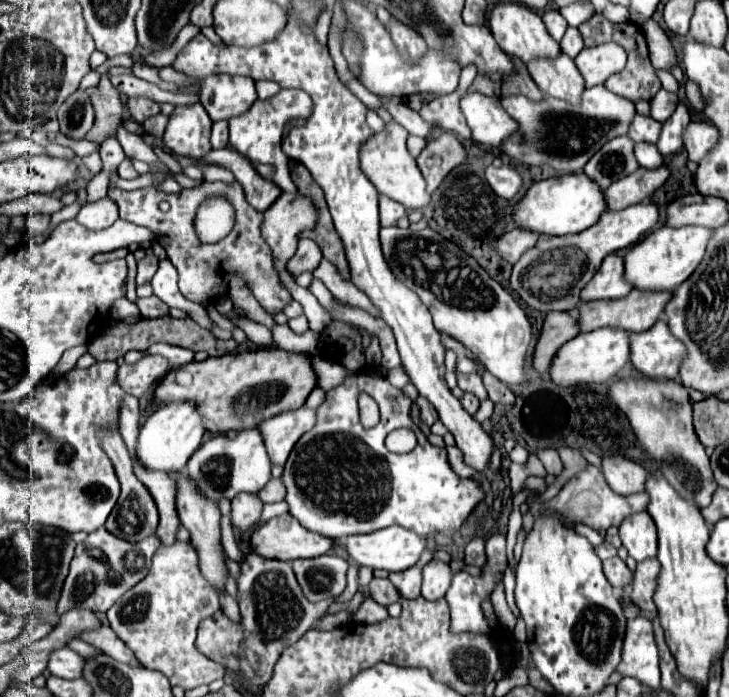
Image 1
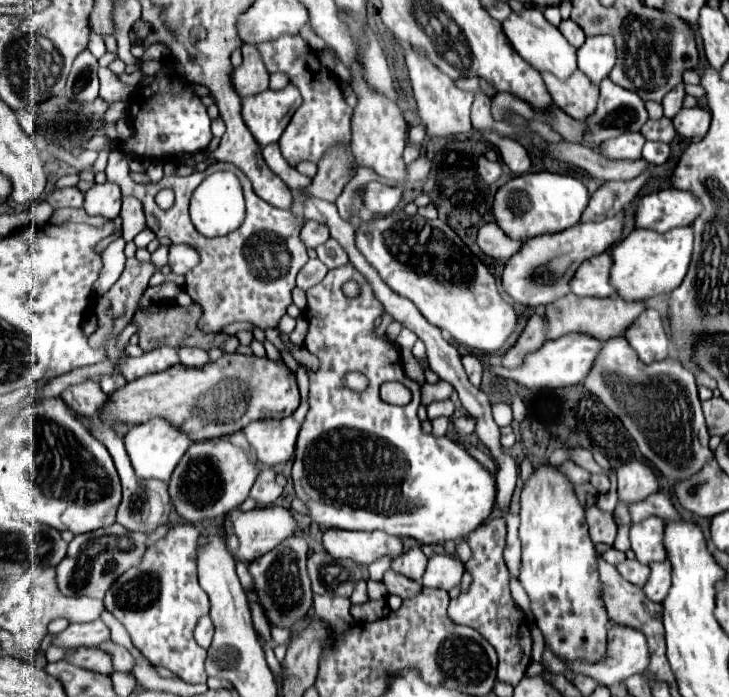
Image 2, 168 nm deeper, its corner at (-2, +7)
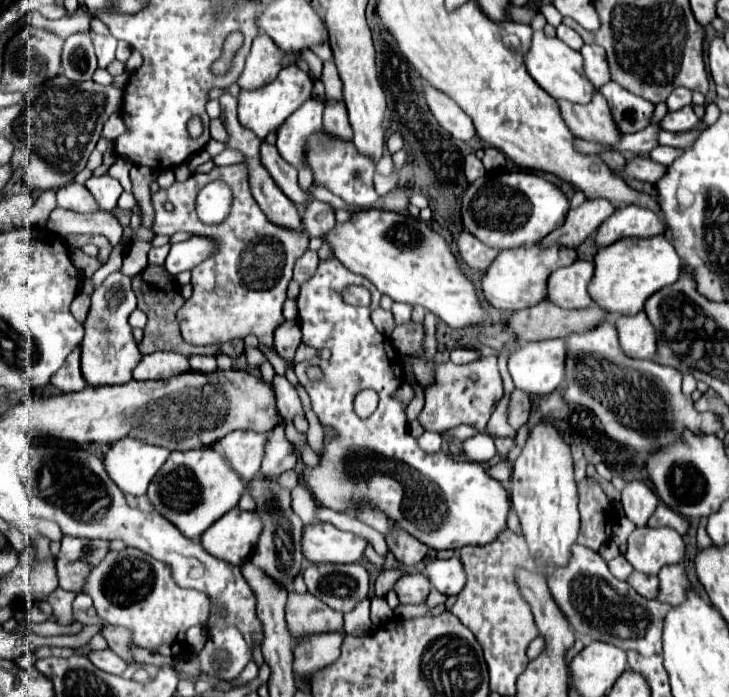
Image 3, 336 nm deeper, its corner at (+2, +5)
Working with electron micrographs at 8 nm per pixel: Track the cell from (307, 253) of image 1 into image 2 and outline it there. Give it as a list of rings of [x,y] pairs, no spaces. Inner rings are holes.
[[[309,220],[303,230],[301,230],[301,240],[307,248],[317,248],[321,246],[323,242],[329,240],[329,230],[325,224],[319,224],[319,222],[313,222]]]

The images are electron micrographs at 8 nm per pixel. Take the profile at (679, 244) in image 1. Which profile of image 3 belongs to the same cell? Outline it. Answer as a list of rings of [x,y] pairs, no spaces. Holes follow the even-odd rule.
[[[667,236],[621,238],[611,246],[597,250],[593,262],[595,274],[593,282],[589,282],[589,294],[595,304],[603,306],[603,310],[613,316],[633,316],[643,310],[643,304],[651,294],[679,278],[681,266],[681,258]]]

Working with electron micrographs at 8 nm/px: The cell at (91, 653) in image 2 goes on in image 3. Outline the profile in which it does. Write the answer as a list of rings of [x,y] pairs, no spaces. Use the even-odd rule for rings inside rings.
[[[105,648],[105,650],[95,650],[95,652],[89,654],[89,658],[91,658],[91,662],[93,662],[99,670],[109,672],[109,674],[117,674],[117,676],[121,676],[121,674],[125,672],[125,668],[129,666],[123,658],[119,658],[119,656],[117,656],[113,650],[109,650],[109,648]]]

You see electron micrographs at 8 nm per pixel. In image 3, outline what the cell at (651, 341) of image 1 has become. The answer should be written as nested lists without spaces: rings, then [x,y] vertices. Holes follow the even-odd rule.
[[[645,312],[635,316],[619,316],[615,326],[619,332],[619,346],[625,354],[629,354],[629,358],[649,360],[655,356],[657,336]]]

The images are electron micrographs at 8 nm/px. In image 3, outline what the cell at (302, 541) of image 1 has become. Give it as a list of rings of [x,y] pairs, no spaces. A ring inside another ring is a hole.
[[[239,508],[223,514],[205,534],[201,534],[201,546],[229,564],[241,566],[255,546],[261,534],[261,520],[255,512],[245,512]]]

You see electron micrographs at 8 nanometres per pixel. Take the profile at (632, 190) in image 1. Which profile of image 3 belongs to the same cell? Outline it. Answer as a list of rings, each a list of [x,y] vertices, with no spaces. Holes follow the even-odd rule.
[[[597,198],[597,200],[587,200],[579,208],[569,210],[565,224],[557,230],[553,230],[549,236],[543,238],[539,246],[579,246],[589,234],[593,234],[601,222],[605,222],[615,208],[611,202]]]

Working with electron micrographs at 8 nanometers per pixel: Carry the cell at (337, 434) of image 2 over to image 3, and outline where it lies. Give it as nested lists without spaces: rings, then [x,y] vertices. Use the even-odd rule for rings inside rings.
[[[335,258],[321,260],[315,276],[301,284],[297,306],[303,344],[329,350],[329,358],[311,358],[295,364],[295,374],[311,398],[313,412],[325,424],[325,454],[317,468],[305,468],[305,484],[319,504],[337,512],[353,514],[353,508],[361,502],[381,508],[433,550],[489,544],[507,528],[509,494],[481,464],[453,460],[445,452],[429,456],[409,434],[405,404],[395,398],[403,378],[403,360],[369,318],[371,310],[379,306],[379,298],[379,290],[365,276],[349,272]],[[349,286],[367,288],[371,292],[371,308],[343,302],[343,288]],[[311,366],[323,372],[321,380],[307,376]],[[365,388],[379,394],[379,408],[367,420],[361,420],[353,412],[353,400]]]

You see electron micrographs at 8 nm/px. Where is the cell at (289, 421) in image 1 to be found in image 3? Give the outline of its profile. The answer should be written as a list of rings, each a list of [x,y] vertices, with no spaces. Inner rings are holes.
[[[237,430],[221,438],[213,448],[223,452],[225,460],[229,462],[229,466],[233,466],[233,472],[237,472],[239,478],[251,480],[259,474],[265,442],[267,434]]]

